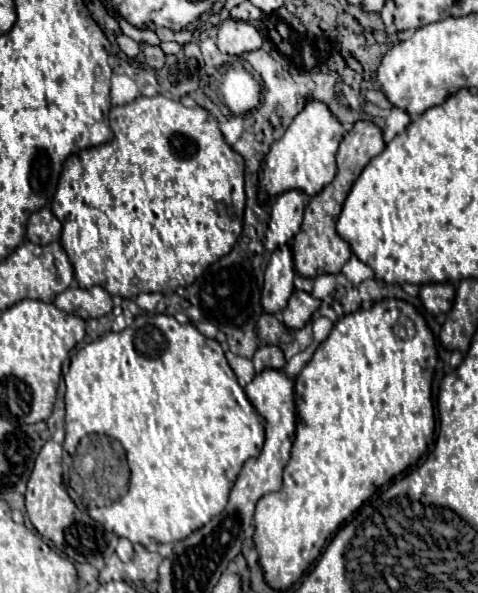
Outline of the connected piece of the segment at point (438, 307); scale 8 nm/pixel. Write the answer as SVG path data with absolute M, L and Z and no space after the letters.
M426 284L420 290L420 298L424 302L424 308L432 314L448 312L454 302L454 286L452 284Z

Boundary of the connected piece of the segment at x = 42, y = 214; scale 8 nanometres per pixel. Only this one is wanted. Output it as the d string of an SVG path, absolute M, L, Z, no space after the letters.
M42 208L42 210L36 210L30 214L26 238L30 242L36 242L38 246L46 246L48 242L54 242L60 238L60 230L62 230L62 226L60 226L58 218L48 208Z

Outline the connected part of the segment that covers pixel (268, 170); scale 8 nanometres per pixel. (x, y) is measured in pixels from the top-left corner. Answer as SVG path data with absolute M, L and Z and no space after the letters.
M310 100L288 126L284 136L276 140L264 156L260 168L260 202L264 202L264 198L278 198L280 194L284 194L284 190L304 190L304 194L316 196L324 186L334 180L334 156L340 140L342 124L332 118L330 110L322 102Z

